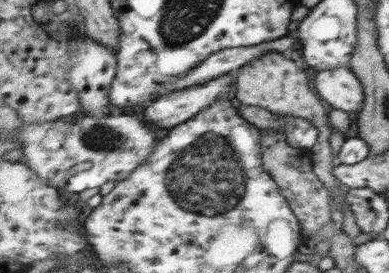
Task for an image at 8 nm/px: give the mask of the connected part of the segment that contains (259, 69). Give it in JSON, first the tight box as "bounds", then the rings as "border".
{"bounds":[233,53,339,187],"border":[[[267,53],[265,57],[259,59],[261,65],[255,65],[255,63],[249,63],[245,65],[241,71],[239,71],[239,77],[237,77],[237,93],[233,93],[233,99],[238,103],[245,103],[245,105],[259,105],[259,107],[265,107],[273,113],[285,113],[295,117],[302,117],[312,121],[319,129],[321,140],[320,144],[312,149],[312,157],[319,175],[326,177],[324,181],[327,185],[334,187],[339,185],[339,179],[334,182],[333,170],[337,158],[333,157],[333,151],[331,151],[331,145],[329,145],[329,137],[333,135],[334,131],[331,131],[329,127],[329,120],[327,119],[326,105],[323,105],[321,97],[311,89],[311,81],[309,81],[309,75],[305,69],[299,69],[295,65],[295,61],[291,59],[285,59],[281,53]]]}

